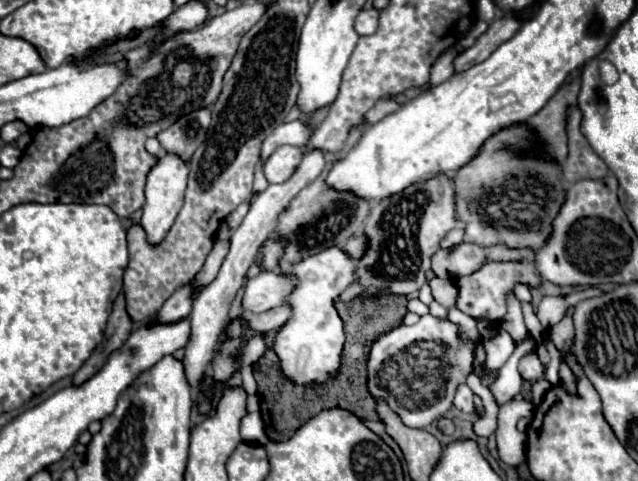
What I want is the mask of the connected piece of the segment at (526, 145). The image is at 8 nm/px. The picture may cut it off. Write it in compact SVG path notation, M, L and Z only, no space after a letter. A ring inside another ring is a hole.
M518 122L502 128L490 136L478 154L460 166L454 174L454 192L456 192L456 216L464 224L464 240L476 246L506 246L506 248L532 248L540 250L552 236L552 222L558 216L562 204L566 202L566 190L562 186L562 174L558 162L540 155L536 141L538 134L532 126ZM489 193L502 194L502 202L512 202L512 224L508 228L492 228L484 224L478 210L488 199Z

